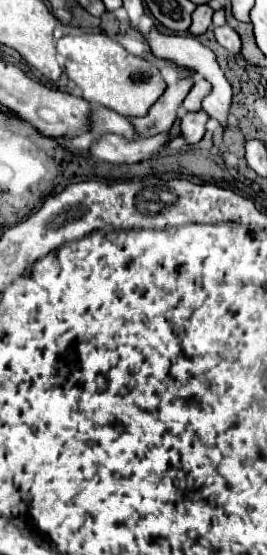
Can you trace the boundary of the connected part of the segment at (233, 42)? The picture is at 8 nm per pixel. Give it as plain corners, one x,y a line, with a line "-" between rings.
223,25
223,27
217,27
215,29
215,37
219,41
219,45
223,45
227,51
231,53
241,53
241,39
239,35
229,27
229,25

